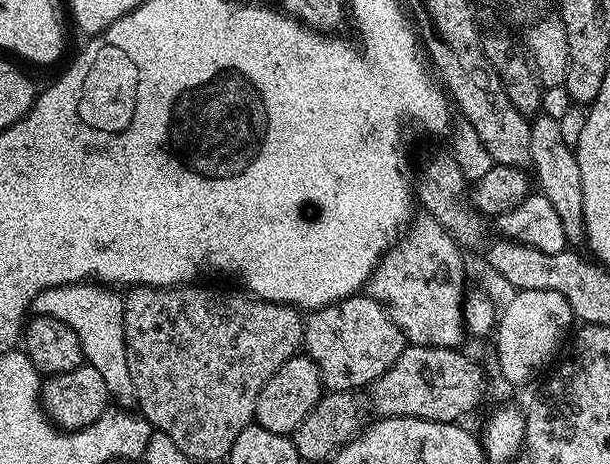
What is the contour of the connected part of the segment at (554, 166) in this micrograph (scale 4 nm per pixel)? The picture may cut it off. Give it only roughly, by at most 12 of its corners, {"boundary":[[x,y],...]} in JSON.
{"boundary":[[557,117],[530,121],[537,192],[586,241],[580,165]]}

